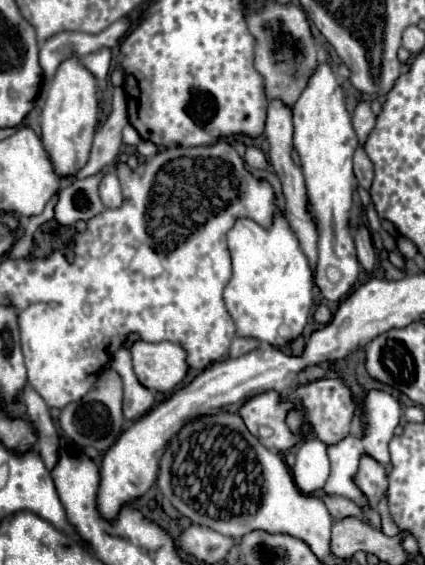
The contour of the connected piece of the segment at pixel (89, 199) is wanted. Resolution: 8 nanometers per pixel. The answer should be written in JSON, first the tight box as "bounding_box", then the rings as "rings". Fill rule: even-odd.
{"bounding_box":[53,170,105,226],"rings":[[[103,170],[95,176],[75,180],[71,186],[59,192],[59,200],[55,204],[55,218],[53,218],[59,226],[73,226],[79,220],[87,222],[105,210],[99,196],[101,176],[105,176]]]}

